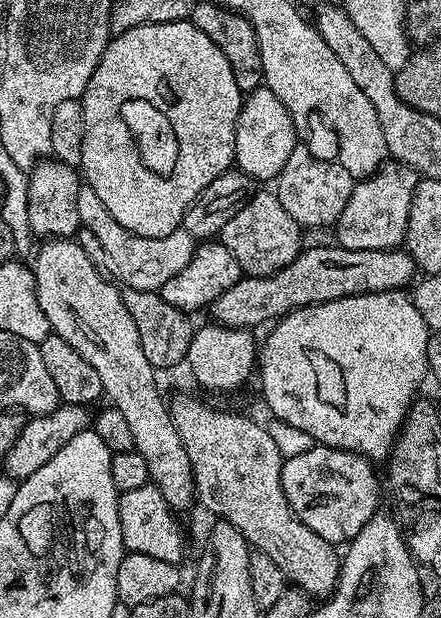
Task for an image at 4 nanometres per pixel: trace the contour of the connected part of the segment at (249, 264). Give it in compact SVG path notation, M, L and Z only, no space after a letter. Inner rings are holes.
M256 190L244 203L242 210L238 210L238 214L234 214L234 218L222 226L218 239L226 246L226 250L230 250L230 254L234 254L234 262L238 262L244 276L269 276L282 270L282 266L290 266L290 262L298 258L302 251L300 232L301 224L286 214L275 191Z

